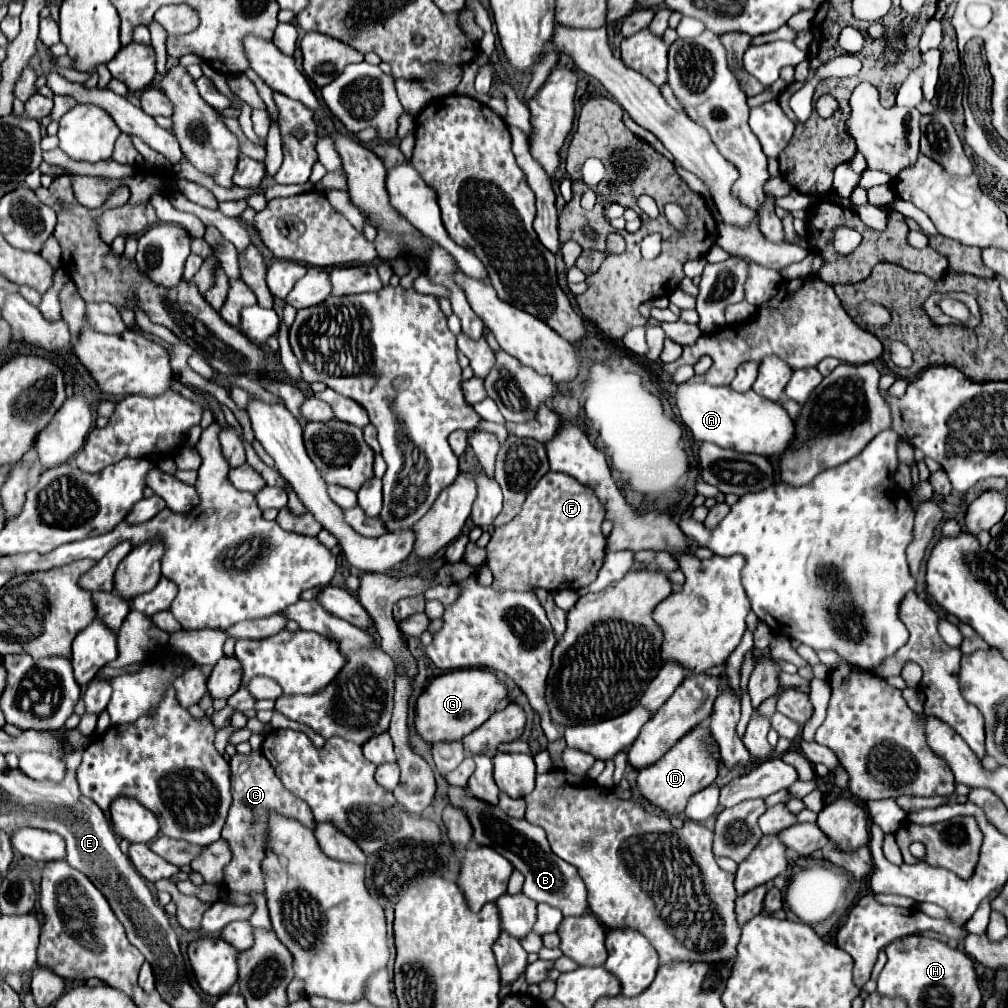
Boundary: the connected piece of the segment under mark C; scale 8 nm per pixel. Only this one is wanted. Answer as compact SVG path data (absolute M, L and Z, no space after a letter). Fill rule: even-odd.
M253 750L249 756L235 754L229 762L231 766L231 794L233 794L233 804L225 822L225 828L221 832L221 838L229 842L231 848L231 862L225 866L225 878L223 884L227 886L229 892L241 892L241 894L265 894L263 886L263 870L261 862L267 854L267 844L269 844L269 818L271 814L279 814L285 818L295 818L303 826L315 830L315 818L311 816L309 806L295 798L291 792L283 788L279 778L275 776L275 770L267 762L267 758L259 752Z

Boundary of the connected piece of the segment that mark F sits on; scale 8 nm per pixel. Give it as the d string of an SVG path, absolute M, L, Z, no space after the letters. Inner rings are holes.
M547 472L527 496L519 516L515 516L509 524L495 528L491 542L487 544L489 554L485 564L491 568L495 576L493 586L503 590L533 590L537 586L549 592L557 592L563 588L579 590L591 584L597 578L597 572L605 558L605 536L601 534L603 520L603 506L587 486L575 482L575 478L567 474Z

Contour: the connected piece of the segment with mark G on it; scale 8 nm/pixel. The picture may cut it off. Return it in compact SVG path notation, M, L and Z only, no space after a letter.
M485 668L453 670L437 676L419 696L415 726L419 736L429 744L439 740L461 740L469 732L477 730L483 722L487 722L505 700L507 700L507 686L491 670Z

